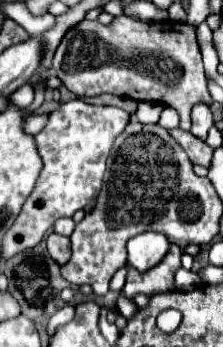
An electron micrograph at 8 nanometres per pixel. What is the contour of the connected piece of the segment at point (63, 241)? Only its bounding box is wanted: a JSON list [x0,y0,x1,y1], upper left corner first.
[48,233,70,267]

